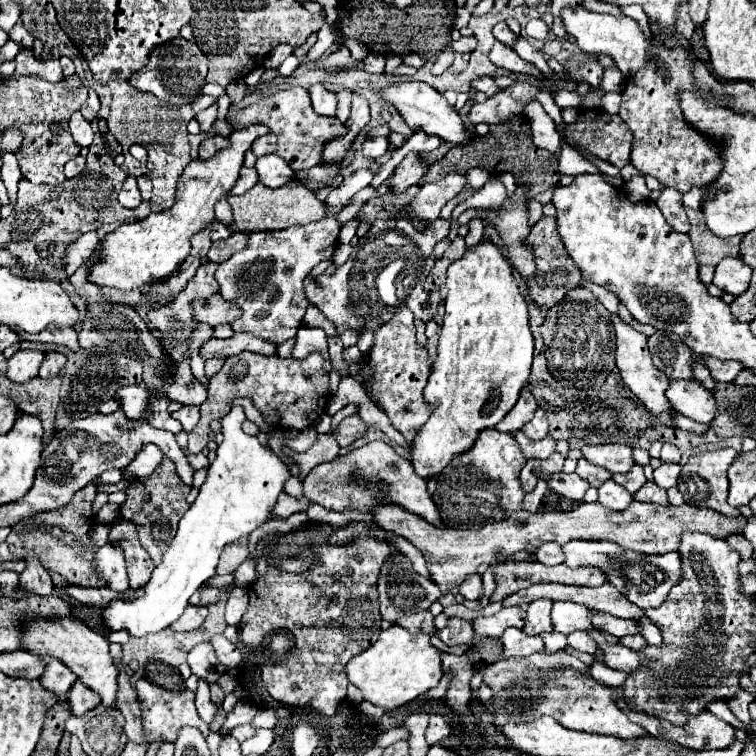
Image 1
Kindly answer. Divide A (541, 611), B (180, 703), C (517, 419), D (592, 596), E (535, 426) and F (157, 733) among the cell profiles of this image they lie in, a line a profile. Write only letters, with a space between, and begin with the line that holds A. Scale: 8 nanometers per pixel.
A
B F
C
D
E

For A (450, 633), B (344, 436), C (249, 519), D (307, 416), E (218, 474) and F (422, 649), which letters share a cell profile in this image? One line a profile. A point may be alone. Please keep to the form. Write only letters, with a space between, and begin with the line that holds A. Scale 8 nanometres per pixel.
A
B
C E
D
F

